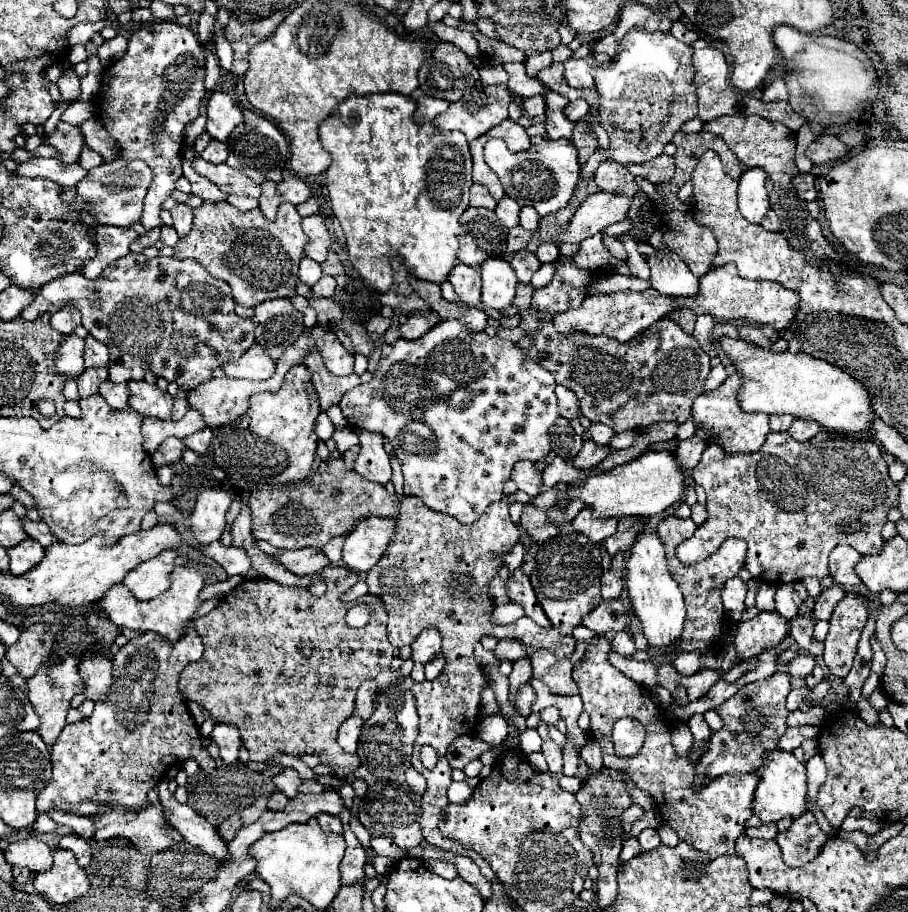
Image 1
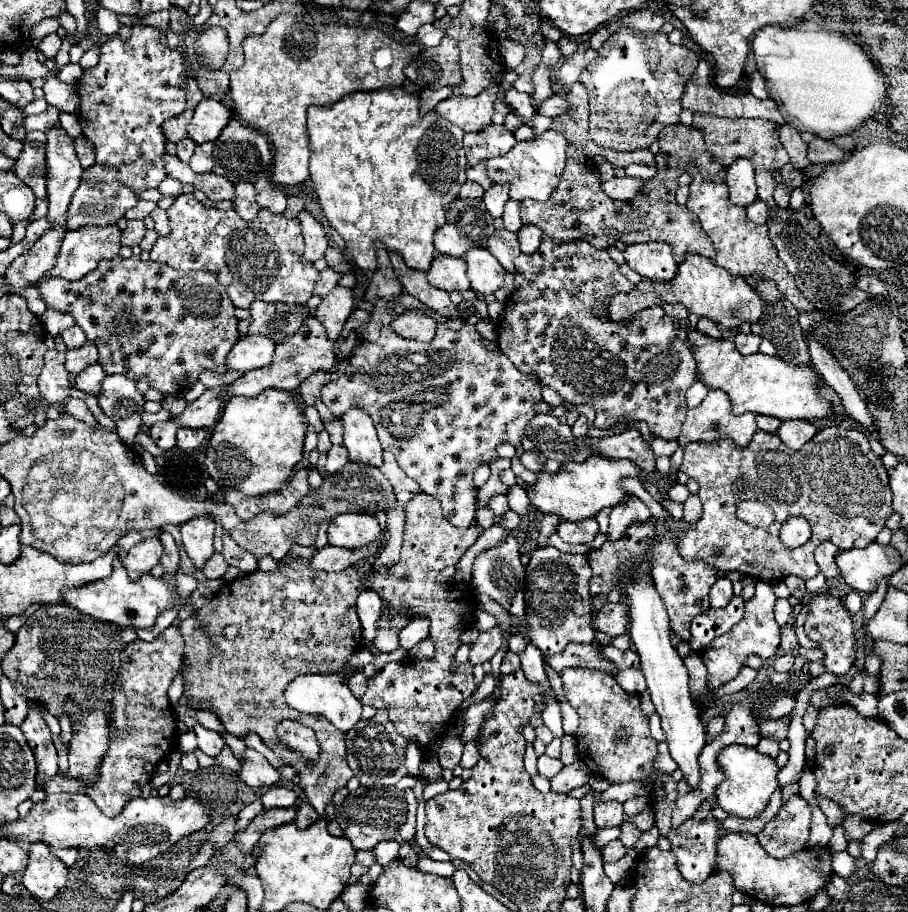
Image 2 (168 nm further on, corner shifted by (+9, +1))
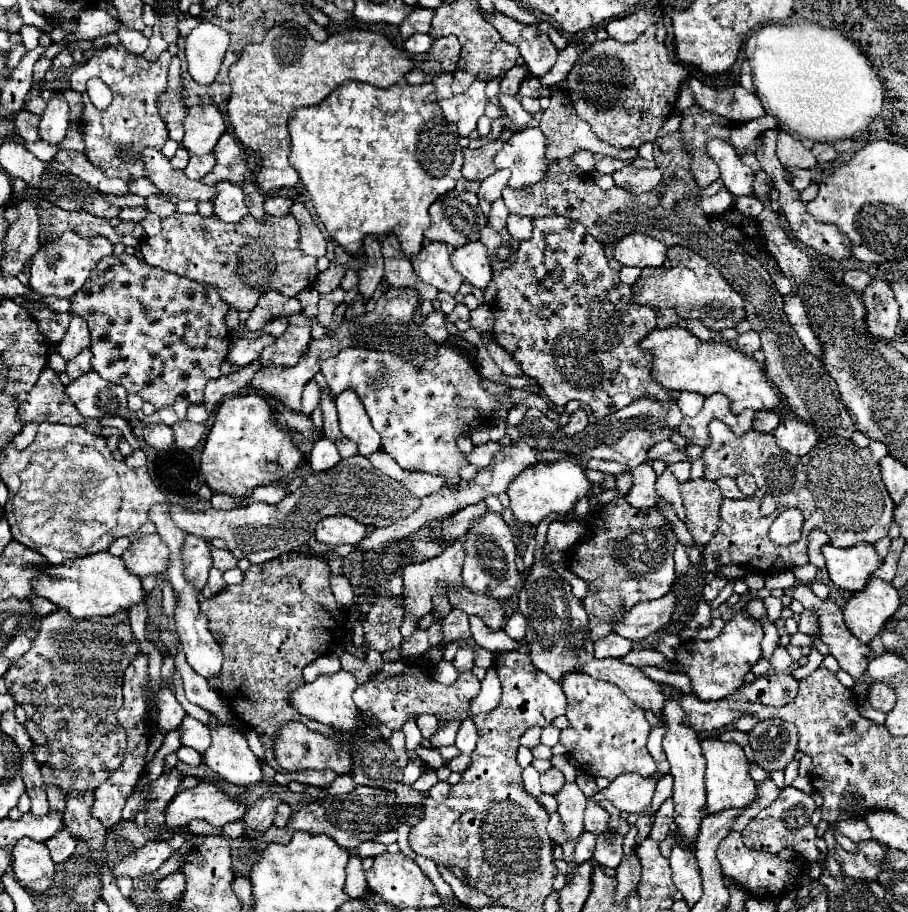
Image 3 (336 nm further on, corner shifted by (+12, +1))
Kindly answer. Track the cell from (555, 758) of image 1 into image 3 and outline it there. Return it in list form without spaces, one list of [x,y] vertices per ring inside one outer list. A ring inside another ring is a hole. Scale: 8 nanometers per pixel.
[[[550,767],[548,771],[544,771],[544,773],[540,775],[542,791],[544,791],[544,793],[550,793],[550,795],[554,795],[558,789],[562,789],[564,781],[566,781],[566,779],[564,779],[562,771],[556,769],[556,767]]]

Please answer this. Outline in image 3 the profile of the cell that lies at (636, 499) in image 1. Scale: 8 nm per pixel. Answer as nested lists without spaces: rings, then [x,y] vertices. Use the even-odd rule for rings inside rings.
[[[554,461],[550,465],[544,463],[536,463],[526,467],[508,487],[506,495],[510,497],[510,509],[514,513],[514,517],[518,521],[524,523],[532,523],[538,525],[542,519],[546,519],[550,513],[560,513],[560,515],[568,515],[574,505],[578,503],[578,499],[582,497],[590,497],[592,493],[592,483],[586,475],[586,467],[574,463],[574,461]]]

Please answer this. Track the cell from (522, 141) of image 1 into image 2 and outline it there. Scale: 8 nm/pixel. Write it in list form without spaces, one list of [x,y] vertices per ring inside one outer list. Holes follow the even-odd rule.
[[[487,125],[481,133],[465,133],[463,147],[467,155],[467,179],[479,183],[483,189],[491,187],[485,161],[489,157],[505,155],[513,149],[515,137],[503,125]]]

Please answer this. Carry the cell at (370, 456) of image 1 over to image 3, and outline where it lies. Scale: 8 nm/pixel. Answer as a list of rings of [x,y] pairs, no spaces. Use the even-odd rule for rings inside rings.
[[[344,391],[336,399],[336,405],[342,435],[358,445],[358,453],[362,457],[370,457],[372,453],[376,453],[380,449],[380,435],[374,431],[358,395],[354,391]]]

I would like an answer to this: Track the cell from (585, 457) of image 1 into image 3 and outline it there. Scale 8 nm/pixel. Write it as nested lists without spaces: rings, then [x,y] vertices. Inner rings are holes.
[[[662,441],[662,443],[654,445],[654,447],[648,451],[648,463],[656,461],[656,459],[664,461],[666,465],[670,465],[670,463],[684,461],[686,457],[684,457],[684,449],[678,449],[672,441]]]

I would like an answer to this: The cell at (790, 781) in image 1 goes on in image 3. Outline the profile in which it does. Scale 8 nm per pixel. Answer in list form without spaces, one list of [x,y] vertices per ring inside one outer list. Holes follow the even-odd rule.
[[[704,739],[702,753],[706,757],[706,805],[710,813],[720,813],[734,807],[744,809],[758,799],[758,783],[750,777],[750,761],[738,743]]]

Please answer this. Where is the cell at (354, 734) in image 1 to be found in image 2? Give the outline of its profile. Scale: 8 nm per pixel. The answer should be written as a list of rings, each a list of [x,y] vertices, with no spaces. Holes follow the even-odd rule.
[[[347,673],[295,677],[285,689],[285,701],[289,703],[289,707],[309,705],[311,713],[323,715],[325,719],[329,719],[341,731],[349,731],[361,719],[361,703],[359,703],[359,699],[353,697],[353,693],[347,685]]]

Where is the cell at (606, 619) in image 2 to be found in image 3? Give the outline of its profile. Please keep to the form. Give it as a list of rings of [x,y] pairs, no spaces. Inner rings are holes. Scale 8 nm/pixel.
[[[668,593],[662,599],[642,601],[638,605],[634,605],[632,609],[628,609],[626,613],[622,613],[620,617],[616,617],[612,621],[612,629],[614,629],[614,633],[618,633],[626,639],[632,639],[632,641],[644,639],[670,621],[674,607],[676,607],[674,593]]]

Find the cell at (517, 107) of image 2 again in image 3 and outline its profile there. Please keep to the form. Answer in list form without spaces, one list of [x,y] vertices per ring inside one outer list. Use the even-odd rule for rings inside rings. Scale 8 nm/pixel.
[[[498,95],[498,101],[506,113],[506,117],[516,125],[516,127],[526,127],[532,121],[532,115],[526,113],[520,105],[520,97],[516,95]]]

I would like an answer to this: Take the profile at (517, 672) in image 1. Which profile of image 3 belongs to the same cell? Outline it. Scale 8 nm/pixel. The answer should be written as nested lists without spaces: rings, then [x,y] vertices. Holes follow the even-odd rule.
[[[514,613],[514,615],[508,619],[508,623],[504,625],[504,631],[506,631],[512,639],[522,641],[522,639],[524,639],[524,633],[526,633],[526,621],[524,621],[524,617],[522,617],[520,613]]]

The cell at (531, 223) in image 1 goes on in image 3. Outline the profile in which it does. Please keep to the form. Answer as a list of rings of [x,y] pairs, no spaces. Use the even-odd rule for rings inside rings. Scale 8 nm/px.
[[[498,199],[498,201],[492,203],[492,211],[490,211],[488,225],[492,225],[494,229],[504,229],[504,227],[506,227],[506,219],[508,219],[508,215],[510,215],[508,207],[504,205],[502,199]]]

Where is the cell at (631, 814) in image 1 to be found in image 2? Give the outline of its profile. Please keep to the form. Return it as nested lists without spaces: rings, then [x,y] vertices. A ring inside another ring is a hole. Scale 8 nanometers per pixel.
[[[597,801],[595,803],[595,825],[617,827],[623,823],[623,805],[619,801]]]

